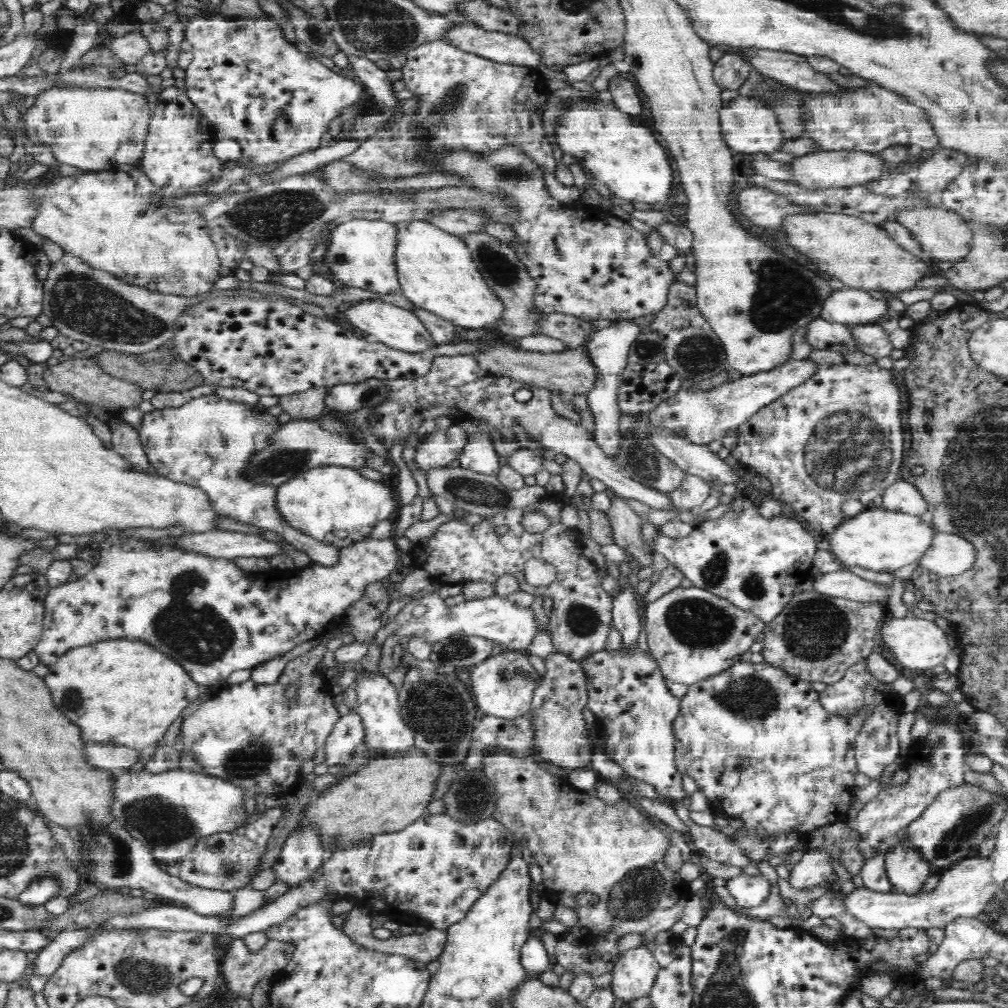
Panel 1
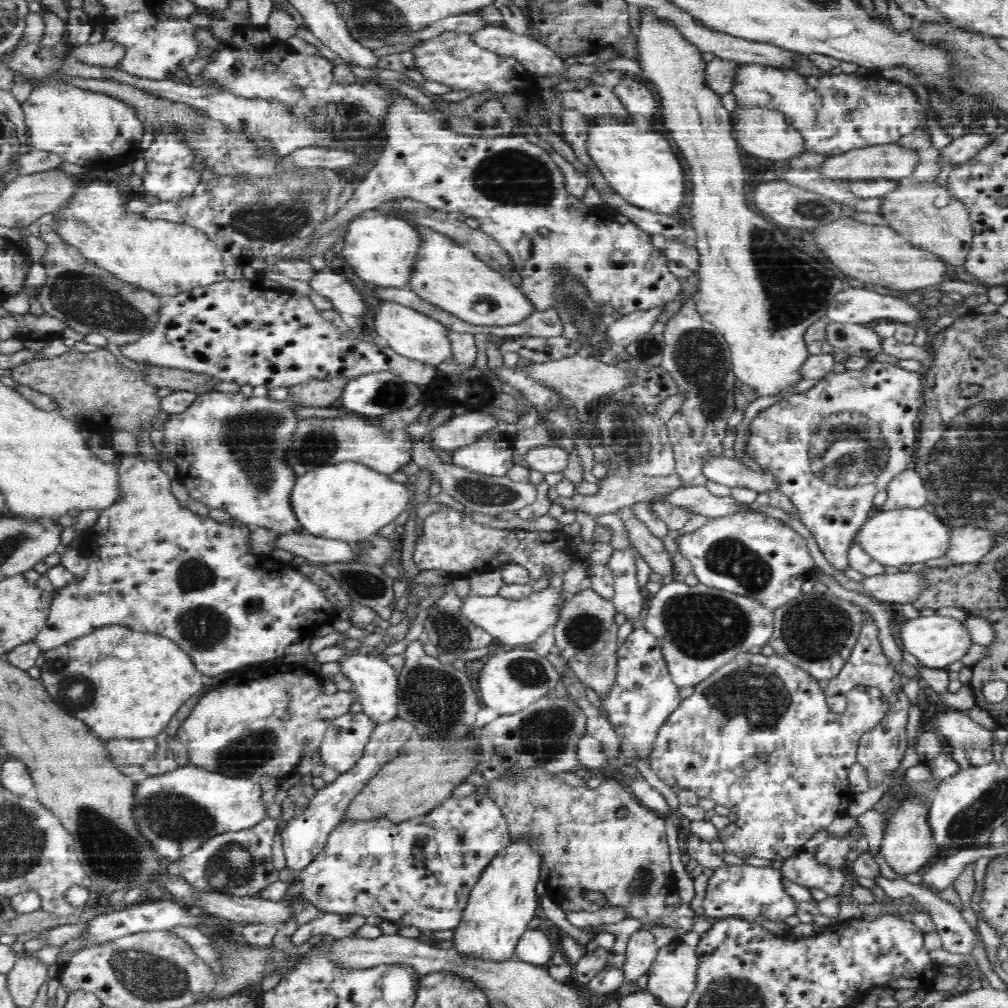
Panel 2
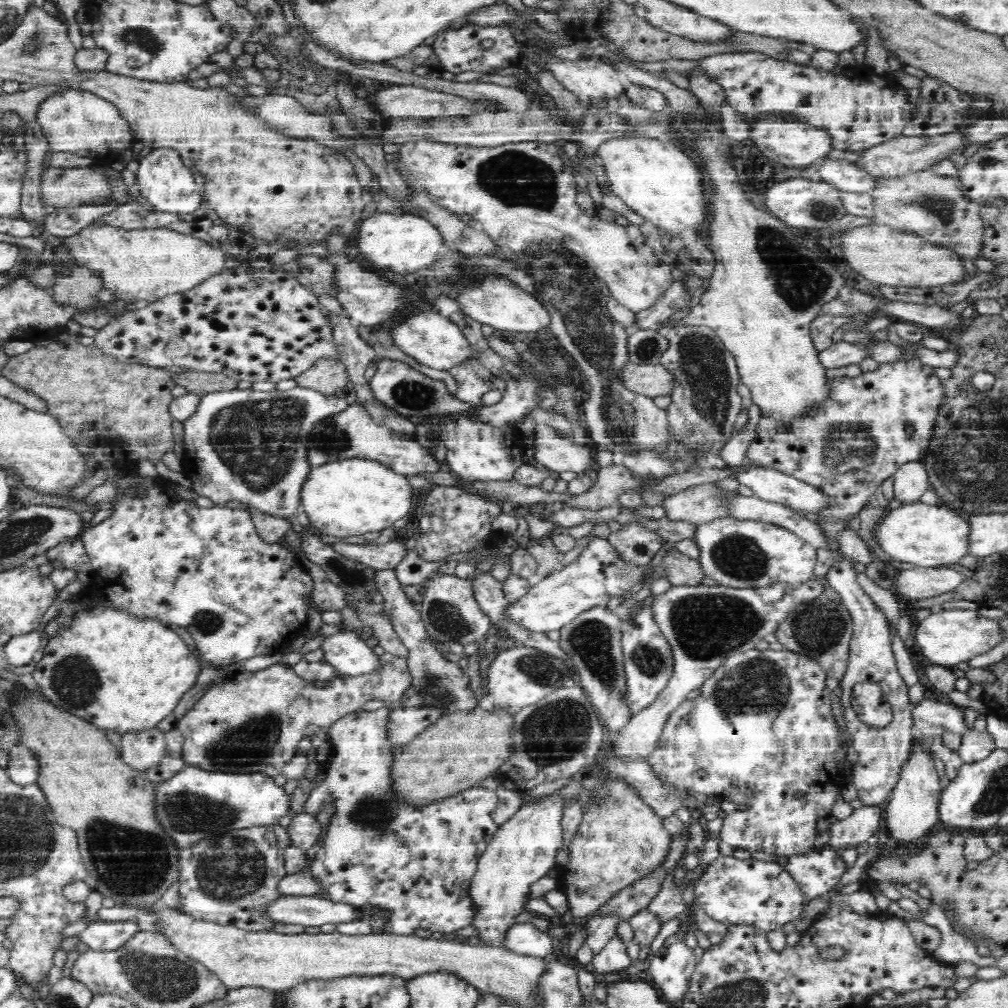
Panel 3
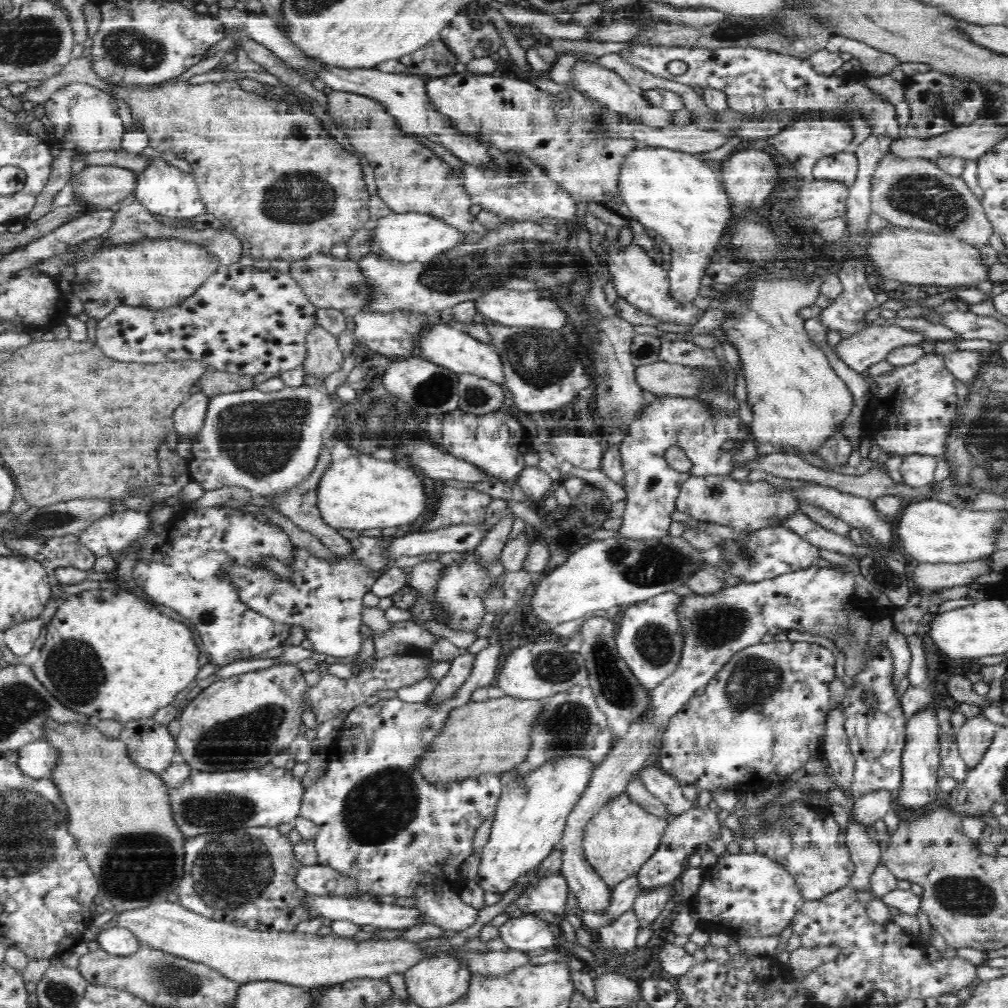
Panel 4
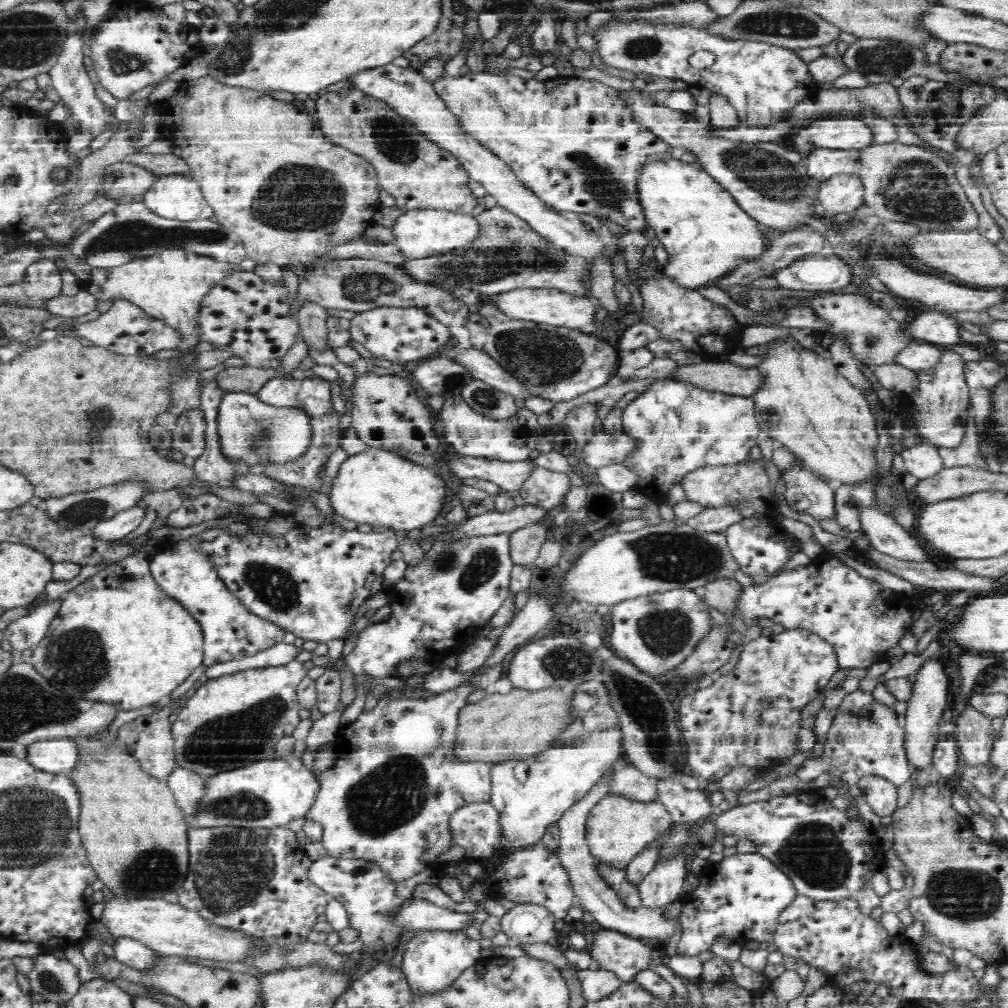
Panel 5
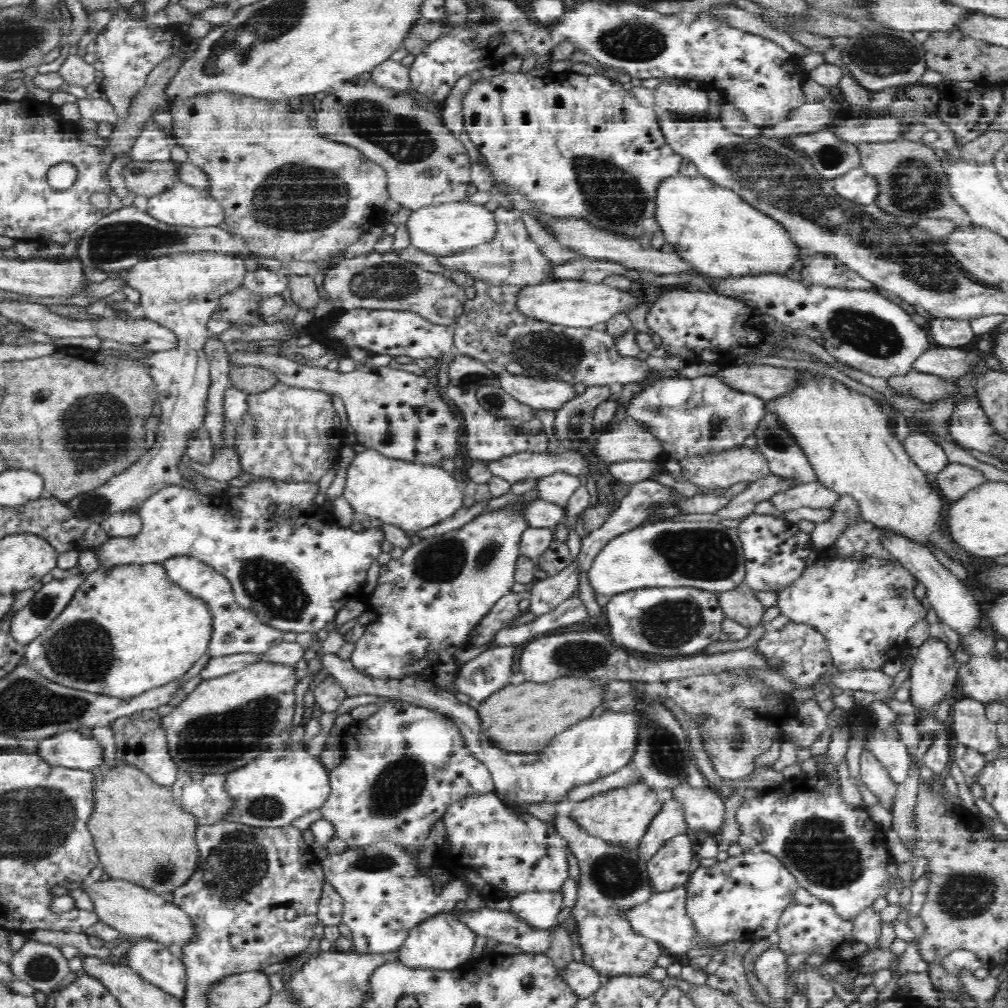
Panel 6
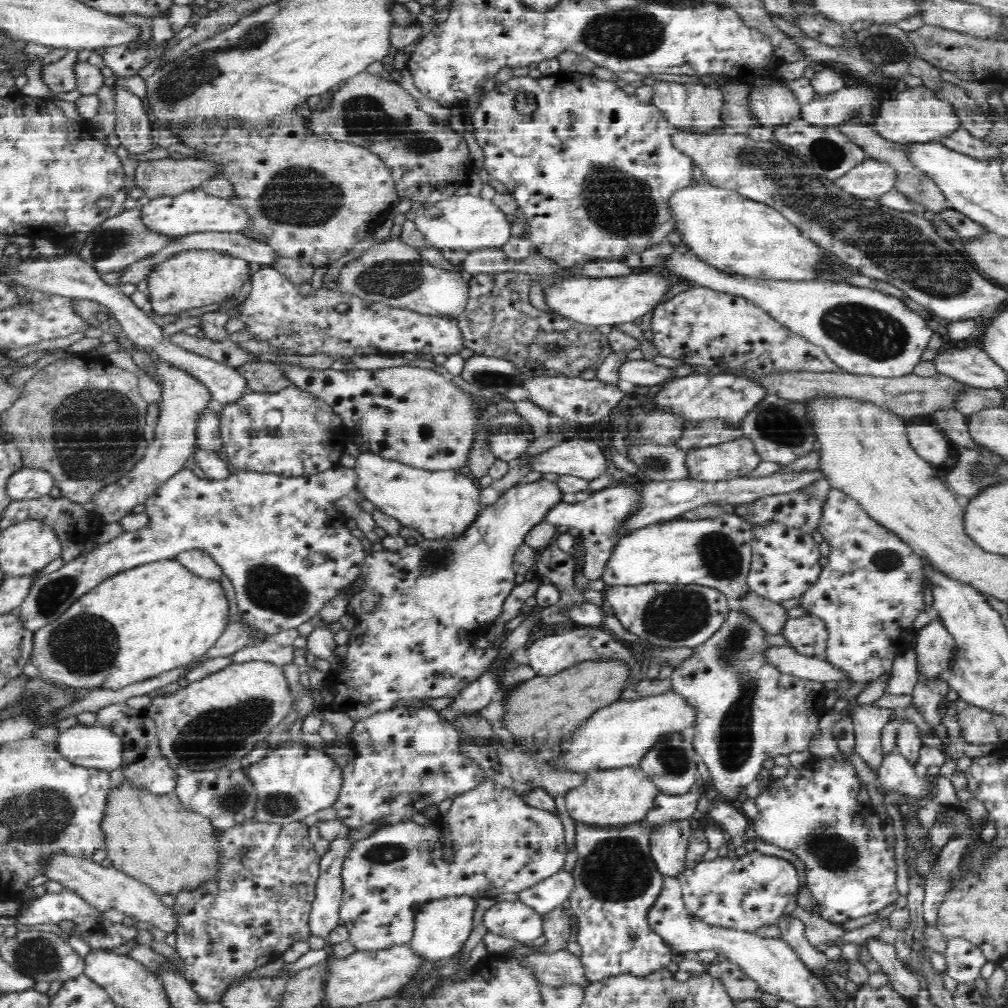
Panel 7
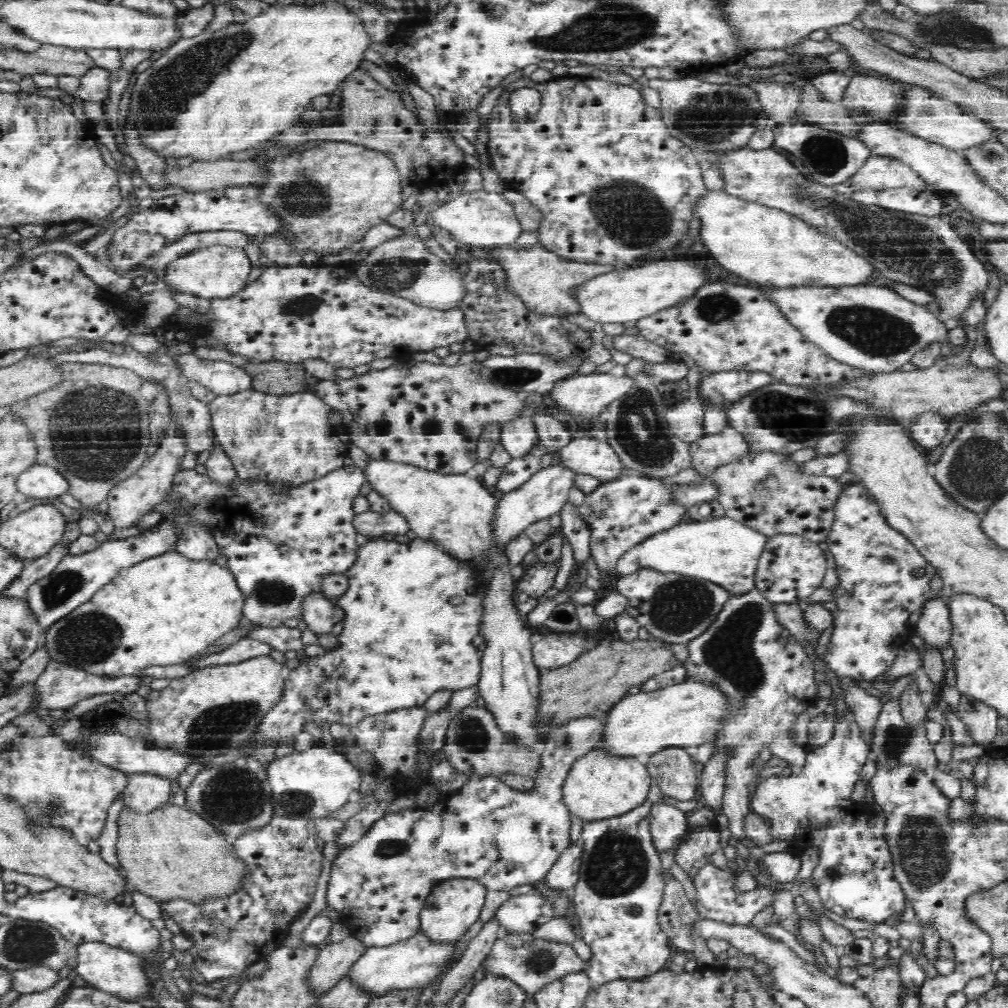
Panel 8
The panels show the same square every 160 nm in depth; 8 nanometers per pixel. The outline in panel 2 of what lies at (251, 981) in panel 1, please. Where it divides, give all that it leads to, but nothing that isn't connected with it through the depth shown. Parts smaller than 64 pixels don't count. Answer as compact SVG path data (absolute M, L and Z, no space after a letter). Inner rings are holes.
M324 913L308 924L300 925L291 936L293 944L301 944L312 936L323 934L328 939L353 936L354 930L365 923L366 918L358 914Z

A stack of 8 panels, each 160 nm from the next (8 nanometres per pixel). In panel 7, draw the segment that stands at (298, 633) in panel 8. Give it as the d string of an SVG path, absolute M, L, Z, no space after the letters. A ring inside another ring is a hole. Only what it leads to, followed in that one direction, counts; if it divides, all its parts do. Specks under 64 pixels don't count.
M223 575L220 578L220 585L224 588L226 598L228 598L228 602L230 602L228 626L226 631L220 636L220 640L214 645L214 648L210 648L206 654L196 659L197 661L193 668L196 668L196 666L199 666L202 662L210 658L230 657L234 652L241 650L242 646L246 647L252 644L258 644L258 640L261 640L261 642L275 640L275 636L264 633L261 634L259 631L254 632L243 619L236 602L235 588L227 576Z

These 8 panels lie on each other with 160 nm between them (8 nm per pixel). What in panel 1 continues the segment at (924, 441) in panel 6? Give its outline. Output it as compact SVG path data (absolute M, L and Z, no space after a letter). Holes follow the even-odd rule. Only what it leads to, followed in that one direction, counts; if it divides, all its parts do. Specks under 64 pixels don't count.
M905 475L894 481L882 495L883 508L922 515L929 508L922 491Z

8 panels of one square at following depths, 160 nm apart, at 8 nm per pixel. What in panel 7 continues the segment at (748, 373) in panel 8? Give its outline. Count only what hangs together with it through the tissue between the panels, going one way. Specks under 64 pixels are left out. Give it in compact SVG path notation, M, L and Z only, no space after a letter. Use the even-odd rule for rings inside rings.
M693 373L670 380L655 397L656 408L673 408L682 416L692 420L704 418L723 418L738 427L740 420L766 396L762 381L746 375L728 373Z

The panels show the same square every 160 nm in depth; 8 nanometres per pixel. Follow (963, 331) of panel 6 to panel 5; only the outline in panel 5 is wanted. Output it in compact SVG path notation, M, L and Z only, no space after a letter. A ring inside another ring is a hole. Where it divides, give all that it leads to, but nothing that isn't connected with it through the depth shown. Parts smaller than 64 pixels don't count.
M928 310L913 316L913 320L906 323L906 329L914 340L947 349L964 343L960 336L961 323L954 315Z

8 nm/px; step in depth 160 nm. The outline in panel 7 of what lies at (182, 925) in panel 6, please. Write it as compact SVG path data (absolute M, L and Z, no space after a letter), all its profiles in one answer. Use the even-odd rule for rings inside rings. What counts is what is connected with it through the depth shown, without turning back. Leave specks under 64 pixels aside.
M56 850L44 858L40 858L40 875L48 880L56 880L64 889L70 889L85 898L100 911L116 908L128 917L136 917L138 921L148 921L166 933L175 932L176 918L170 907L164 906L160 895L154 893L150 887L134 880L114 865L104 867L96 863L90 856L76 856L65 850Z

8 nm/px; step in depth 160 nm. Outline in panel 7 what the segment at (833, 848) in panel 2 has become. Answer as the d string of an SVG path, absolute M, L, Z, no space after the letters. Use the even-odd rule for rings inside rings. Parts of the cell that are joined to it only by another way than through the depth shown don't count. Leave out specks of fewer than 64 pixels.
M854 704L851 711L855 734L855 751L870 768L877 771L881 766L883 754L880 736L890 717L888 708L876 704Z

